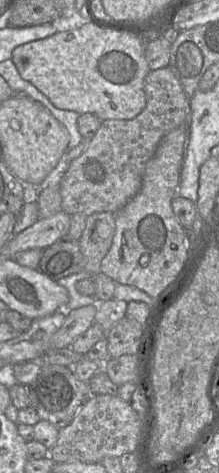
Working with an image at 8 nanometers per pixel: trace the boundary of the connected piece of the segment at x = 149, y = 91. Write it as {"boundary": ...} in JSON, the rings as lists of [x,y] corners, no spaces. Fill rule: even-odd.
{"boundary":[[[168,66],[150,70],[143,89],[146,106],[142,112],[130,120],[101,121],[87,150],[70,163],[61,182],[62,211],[86,216],[118,212],[141,190],[146,164],[160,140],[180,125],[188,124],[189,97]]]}

